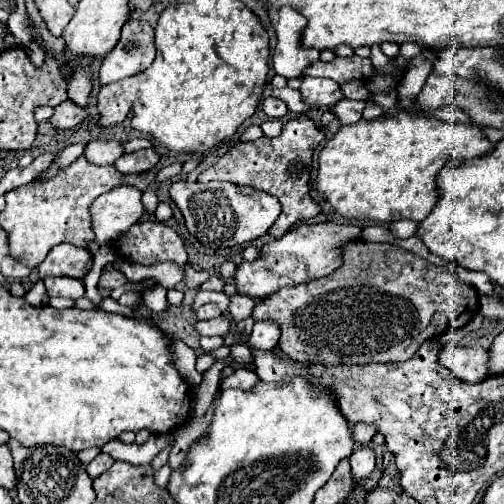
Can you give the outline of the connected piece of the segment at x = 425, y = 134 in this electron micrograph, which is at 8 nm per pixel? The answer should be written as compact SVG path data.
M398 114L398 118L394 118L394 116L382 116L382 118L376 118L376 120L360 120L356 124L342 126L338 130L338 134L334 138L330 138L326 142L326 146L320 150L320 166L318 166L318 176L316 176L316 190L334 208L336 214L340 214L342 218L348 218L348 220L392 222L392 220L408 219L414 220L414 222L420 222L420 220L424 220L430 214L430 210L436 204L436 184L434 182L436 182L438 170L446 162L452 162L452 160L462 162L462 160L468 160L468 158L476 158L476 156L482 156L482 154L490 152L492 148L494 148L494 144L478 128L470 128L470 126L464 126L464 124L450 124L450 122L426 120L426 118L416 118L416 116L410 116L410 114Z

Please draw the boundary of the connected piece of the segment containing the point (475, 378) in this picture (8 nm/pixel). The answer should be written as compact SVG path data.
M448 344L442 348L438 360L442 366L450 368L454 376L458 376L468 384L476 384L488 378L488 370L486 370L488 354L484 348L478 348L478 346L464 348L464 346Z

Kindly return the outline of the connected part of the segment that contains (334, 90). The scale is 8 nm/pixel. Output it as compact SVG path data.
M306 76L302 80L300 94L302 94L304 104L308 104L312 108L330 106L344 98L338 82L334 82L330 78L312 78L312 76Z

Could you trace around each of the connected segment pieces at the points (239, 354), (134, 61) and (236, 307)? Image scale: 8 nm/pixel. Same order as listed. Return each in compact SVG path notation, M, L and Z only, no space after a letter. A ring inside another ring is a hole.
M246 344L230 346L230 356L232 356L234 360L244 360L244 364L252 364L252 362L254 362L252 352L248 350L248 346L246 346Z
M128 18L118 44L104 58L100 84L118 82L146 70L154 60L154 28L144 20Z
M234 294L230 298L230 318L234 322L240 322L240 320L246 320L250 314L252 314L252 308L254 308L254 300L252 298L244 298L240 294Z

